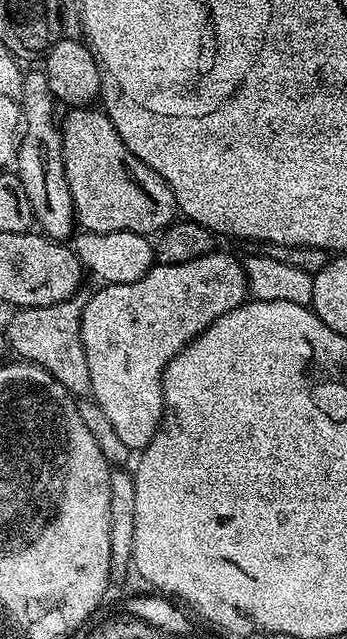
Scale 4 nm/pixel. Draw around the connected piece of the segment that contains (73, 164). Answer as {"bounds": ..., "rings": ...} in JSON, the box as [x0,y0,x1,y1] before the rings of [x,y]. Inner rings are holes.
{"bounds":[60,107,178,237],"rings":[[[77,107],[67,112],[68,116],[63,116],[62,126],[60,127],[60,136],[64,142],[64,164],[66,165],[66,181],[70,185],[70,197],[72,204],[76,210],[77,224],[85,232],[94,234],[118,233],[119,231],[129,231],[130,233],[142,234],[147,237],[155,236],[173,223],[177,218],[178,208],[176,206],[176,198],[170,189],[170,185],[158,173],[154,173],[154,169],[150,169],[150,165],[146,165],[142,161],[138,161],[138,157],[134,157],[134,153],[130,153],[130,149],[126,149],[126,141],[122,141],[122,137],[118,137],[118,129],[110,121],[107,113],[100,109],[92,107]]]}

